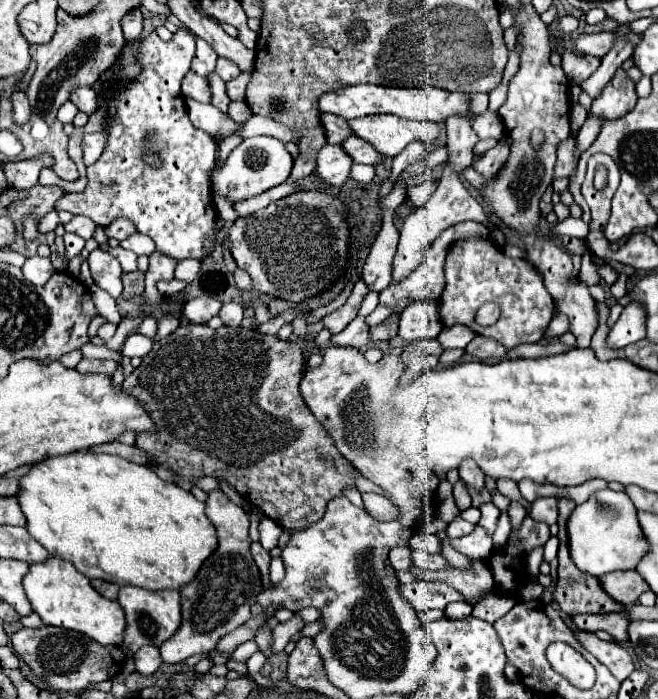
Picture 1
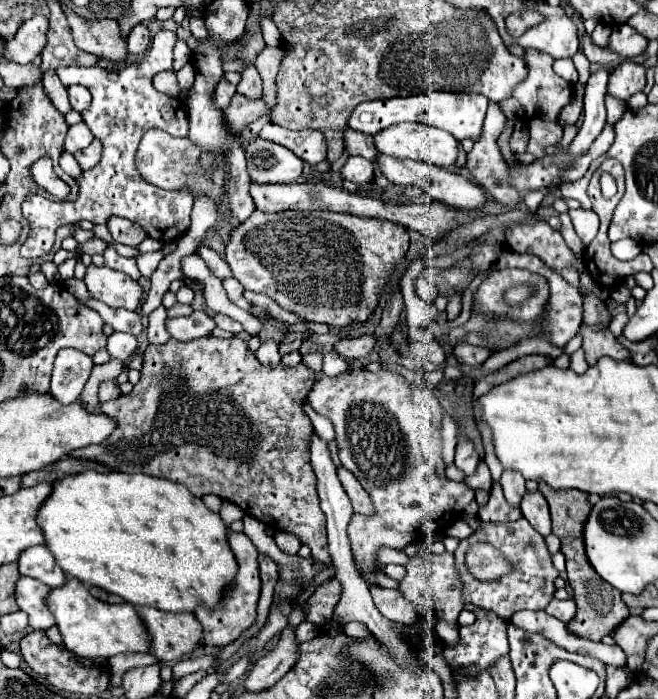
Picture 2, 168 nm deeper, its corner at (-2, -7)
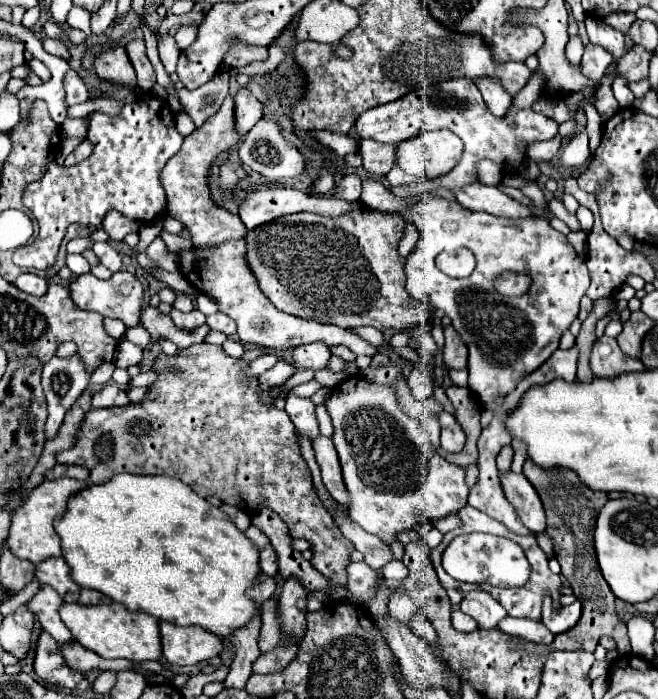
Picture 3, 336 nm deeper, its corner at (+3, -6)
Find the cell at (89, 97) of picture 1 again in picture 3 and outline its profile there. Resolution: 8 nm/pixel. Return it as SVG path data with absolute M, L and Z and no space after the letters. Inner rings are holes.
M70 70L64 76L64 88L66 88L66 104L68 106L74 106L74 104L80 104L80 102L88 100L86 84L74 70Z

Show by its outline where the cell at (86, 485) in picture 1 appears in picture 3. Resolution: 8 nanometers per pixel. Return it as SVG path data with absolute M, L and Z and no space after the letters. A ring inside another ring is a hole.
M116 474L112 480L102 482L102 484L88 484L82 492L76 492L68 498L66 510L60 518L56 518L54 522L56 534L62 540L62 558L66 560L68 568L70 568L70 578L82 586L82 588L92 588L102 592L104 596L112 598L114 602L120 602L124 606L128 606L128 610L144 610L160 620L172 622L176 626L202 626L206 630L210 630L212 634L220 636L220 638L228 638L232 634L232 630L244 626L254 614L254 602L250 598L246 598L244 590L256 582L260 566L258 566L258 550L256 546L228 520L228 516L212 506L210 502L206 502L204 498L200 498L190 486L186 486L182 480L178 478L168 478L168 476L132 476L132 474Z

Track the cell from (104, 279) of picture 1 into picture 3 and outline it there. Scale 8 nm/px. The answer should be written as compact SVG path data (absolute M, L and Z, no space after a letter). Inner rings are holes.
M90 272L82 274L80 278L76 278L76 282L70 284L70 296L72 296L74 304L82 310L96 310L102 316L122 320L126 326L136 326L140 322L144 288L142 288L142 282L130 272L116 272L108 280L100 280Z

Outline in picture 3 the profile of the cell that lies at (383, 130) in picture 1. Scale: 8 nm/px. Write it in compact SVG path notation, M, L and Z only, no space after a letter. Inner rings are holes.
M434 130L428 134L420 134L416 138L408 138L404 142L396 144L396 164L408 172L414 174L418 178L426 178L426 180L434 180L438 176L448 174L456 162L460 160L462 154L462 142L456 134L452 134L450 130Z

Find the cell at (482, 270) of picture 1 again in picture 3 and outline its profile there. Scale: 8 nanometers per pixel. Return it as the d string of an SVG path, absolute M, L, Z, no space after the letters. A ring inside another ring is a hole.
M502 272L494 280L494 290L500 290L500 294L504 294L504 296L520 296L530 290L530 282L532 282L532 278L528 278L526 274Z

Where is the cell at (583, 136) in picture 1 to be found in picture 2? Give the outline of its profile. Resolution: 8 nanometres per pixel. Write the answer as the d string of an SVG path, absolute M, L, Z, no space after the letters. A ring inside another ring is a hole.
M607 93L607 97L605 97L605 107L607 107L607 121L613 125L613 123L617 123L619 119L621 119L621 115L625 113L625 109L627 109L627 105L619 99L615 99L613 95L609 95Z

